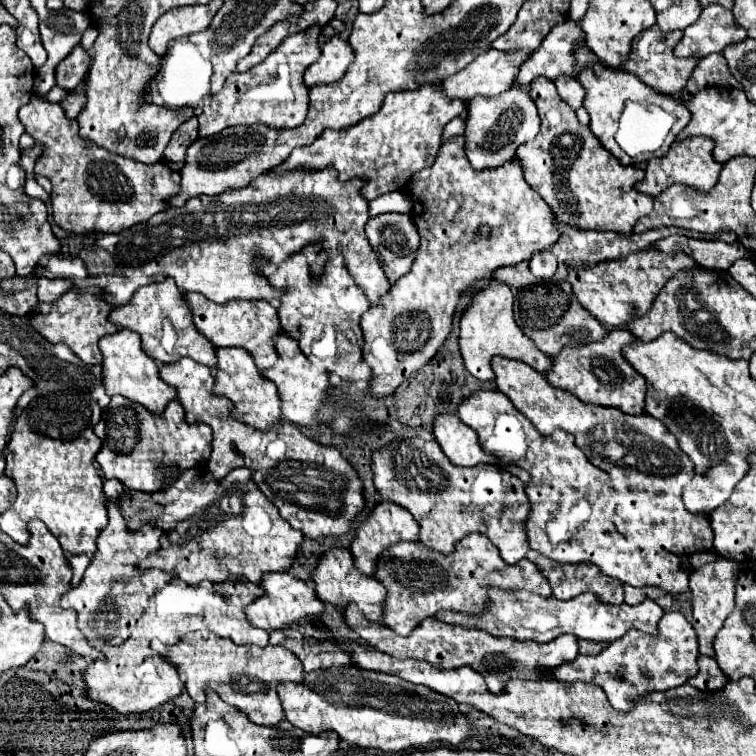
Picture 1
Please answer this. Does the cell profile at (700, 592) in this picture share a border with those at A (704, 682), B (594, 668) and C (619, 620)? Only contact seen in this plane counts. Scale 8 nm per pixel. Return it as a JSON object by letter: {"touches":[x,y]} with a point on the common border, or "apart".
{"A":{"touches":[706,655]},"B":{"touches":[696,635]},"C":"apart"}

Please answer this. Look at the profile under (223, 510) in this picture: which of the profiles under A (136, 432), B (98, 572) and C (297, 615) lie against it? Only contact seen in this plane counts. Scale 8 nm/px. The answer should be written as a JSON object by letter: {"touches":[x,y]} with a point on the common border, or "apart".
{"A":{"touches":[147,492]},"B":{"touches":[140,522]},"C":{"touches":[271,572]}}

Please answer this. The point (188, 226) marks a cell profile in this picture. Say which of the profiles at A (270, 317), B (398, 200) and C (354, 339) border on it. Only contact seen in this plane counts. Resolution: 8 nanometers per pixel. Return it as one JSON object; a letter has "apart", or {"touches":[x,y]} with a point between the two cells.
{"A":{"touches":[229,300]},"B":{"touches":[367,210]},"C":{"touches":[310,271]}}

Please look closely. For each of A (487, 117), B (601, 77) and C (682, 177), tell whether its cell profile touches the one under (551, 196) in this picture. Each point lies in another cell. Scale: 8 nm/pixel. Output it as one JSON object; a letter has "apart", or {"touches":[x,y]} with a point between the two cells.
{"A":{"touches":[539,122]},"B":{"touches":[606,148]},"C":{"touches":[639,190]}}

